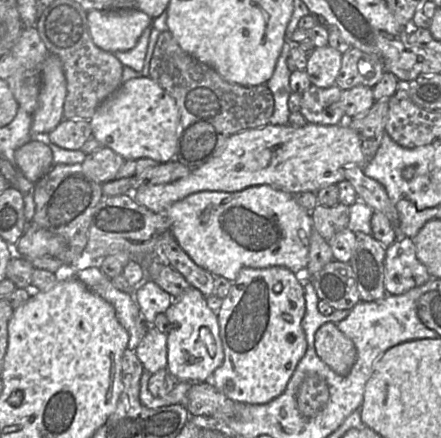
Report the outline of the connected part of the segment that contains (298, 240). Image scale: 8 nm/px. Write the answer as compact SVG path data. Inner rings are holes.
M267 185L252 186L238 192L202 191L173 203L164 214L179 246L214 277L223 277L233 283L242 268L273 266L285 267L299 276L306 272L313 221L311 213L295 201L293 194Z

